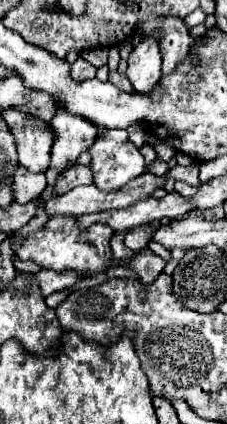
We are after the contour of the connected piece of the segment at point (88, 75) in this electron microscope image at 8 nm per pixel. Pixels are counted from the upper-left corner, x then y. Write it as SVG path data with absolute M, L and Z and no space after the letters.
M81 57L71 65L71 77L73 77L73 81L77 81L77 83L87 81L87 79L93 79L95 73L97 73L97 69L95 69L91 63L87 63L85 59L81 59Z

